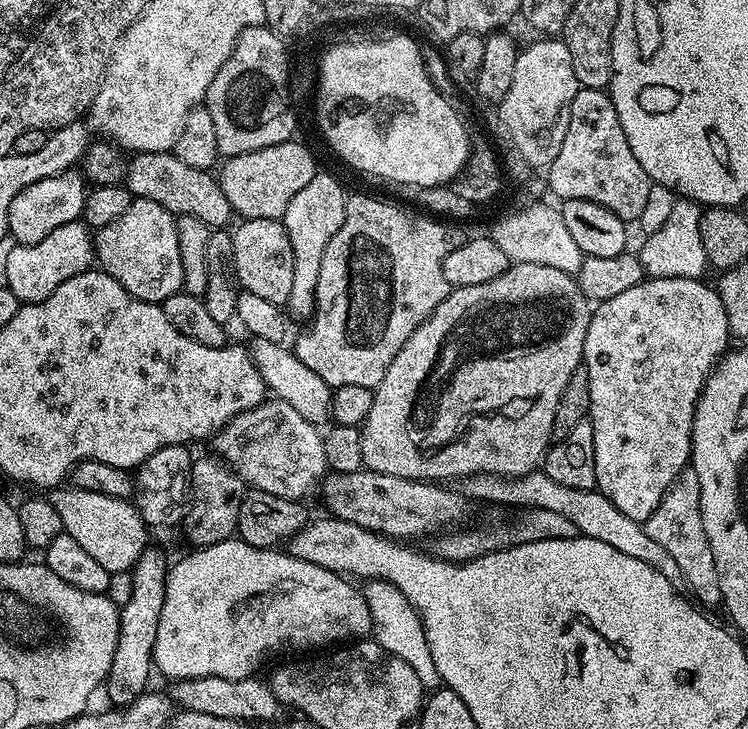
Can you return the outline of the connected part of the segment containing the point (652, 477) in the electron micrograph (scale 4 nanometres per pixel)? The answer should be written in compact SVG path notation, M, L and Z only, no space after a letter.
M645 278L638 286L630 286L630 290L622 290L622 294L614 294L614 298L599 301L595 305L590 326L586 330L586 342L584 343L584 359L582 366L588 371L590 378L590 410L589 417L594 426L594 474L596 475L596 488L622 514L641 522L650 518L654 510L662 502L662 498L670 490L670 486L681 472L689 467L692 459L692 427L694 426L694 414L696 403L704 389L704 383L713 368L720 363L721 356L729 351L730 333L728 319L726 318L726 306L722 306L722 298L715 287L704 284L703 279L691 280L690 278Z

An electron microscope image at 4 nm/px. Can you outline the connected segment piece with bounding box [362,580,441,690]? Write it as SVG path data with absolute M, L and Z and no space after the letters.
M369 580L362 588L366 598L366 606L370 606L370 618L372 619L372 636L376 643L383 646L387 652L402 658L414 674L424 684L425 689L435 690L441 687L438 666L434 666L434 658L430 654L430 646L426 642L424 627L420 621L420 615L414 610L414 606L394 585L387 584L385 580Z

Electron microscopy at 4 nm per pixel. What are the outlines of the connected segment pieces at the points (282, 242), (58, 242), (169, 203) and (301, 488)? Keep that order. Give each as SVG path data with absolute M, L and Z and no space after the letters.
M270 218L241 219L239 223L231 229L237 285L250 294L259 294L263 300L287 305L290 285L294 283L294 250L290 250L283 223Z
M80 220L66 222L66 226L58 226L58 230L46 234L42 242L13 243L10 259L6 262L6 286L21 304L37 304L50 298L62 282L89 271L93 264L94 236L88 225Z
M137 152L129 159L126 187L137 200L150 198L150 202L158 202L173 216L193 216L202 218L209 229L220 230L225 227L234 213L230 202L226 202L226 194L222 194L219 179L211 171L203 172L186 166L172 152Z
M275 398L235 416L216 433L214 443L224 463L242 477L249 489L278 494L278 498L304 502L307 496L315 497L329 471L321 429L302 418L294 406Z

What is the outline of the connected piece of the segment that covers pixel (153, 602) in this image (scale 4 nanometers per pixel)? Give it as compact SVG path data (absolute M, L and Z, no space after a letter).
M155 546L145 548L144 553L138 558L138 562L132 568L132 585L130 586L130 598L119 605L120 610L120 633L118 634L118 646L114 650L114 662L108 671L106 689L108 688L109 705L117 709L127 708L136 699L149 691L148 679L154 676L154 657L156 655L156 639L158 638L158 622L162 614L162 606L166 602L166 582L170 560L164 557L164 552Z

